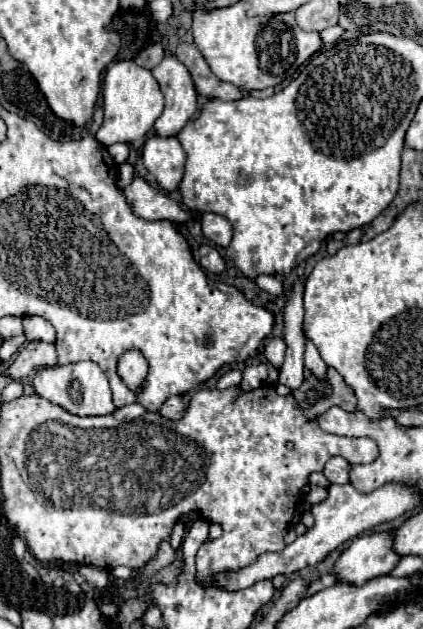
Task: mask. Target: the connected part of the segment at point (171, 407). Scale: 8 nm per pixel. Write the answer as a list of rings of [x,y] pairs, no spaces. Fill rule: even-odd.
[[[175,395],[175,397],[169,397],[169,399],[163,403],[163,407],[161,407],[159,413],[161,413],[165,419],[177,421],[177,419],[183,417],[183,409],[185,409],[183,399],[181,399],[179,395]]]

